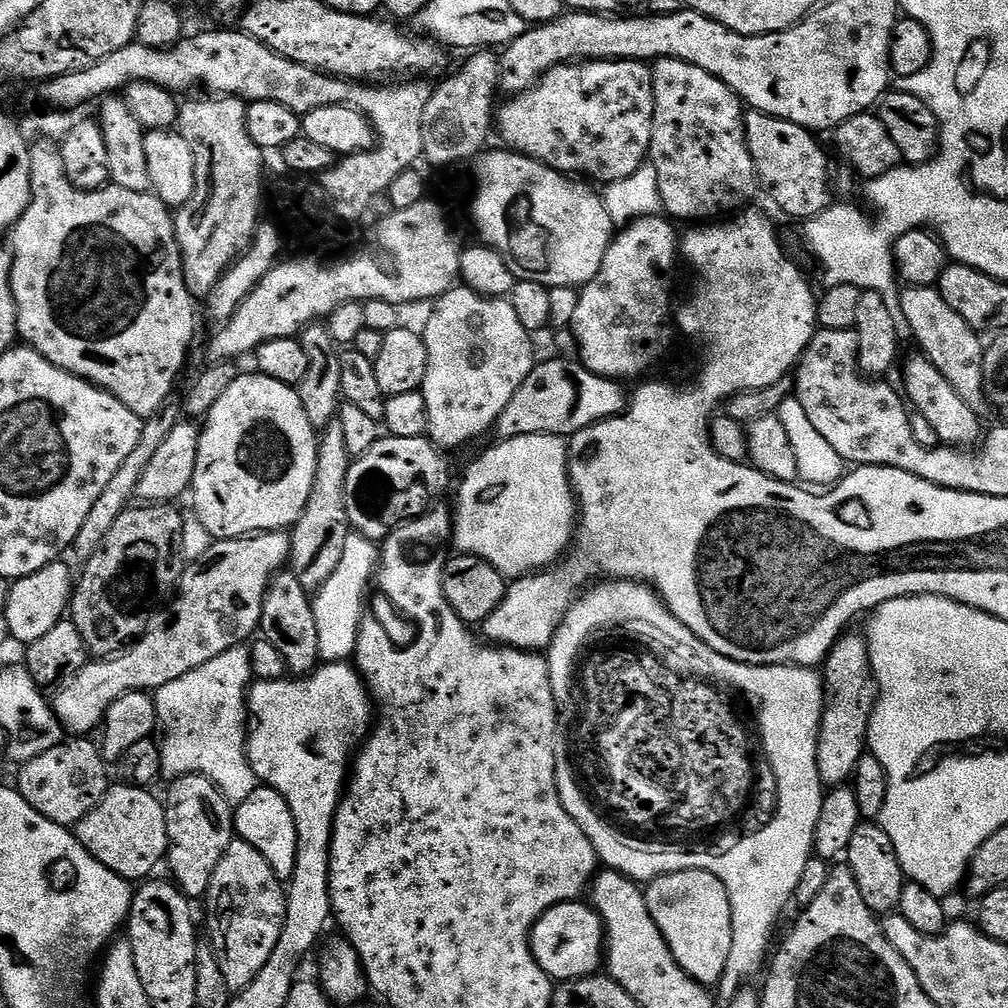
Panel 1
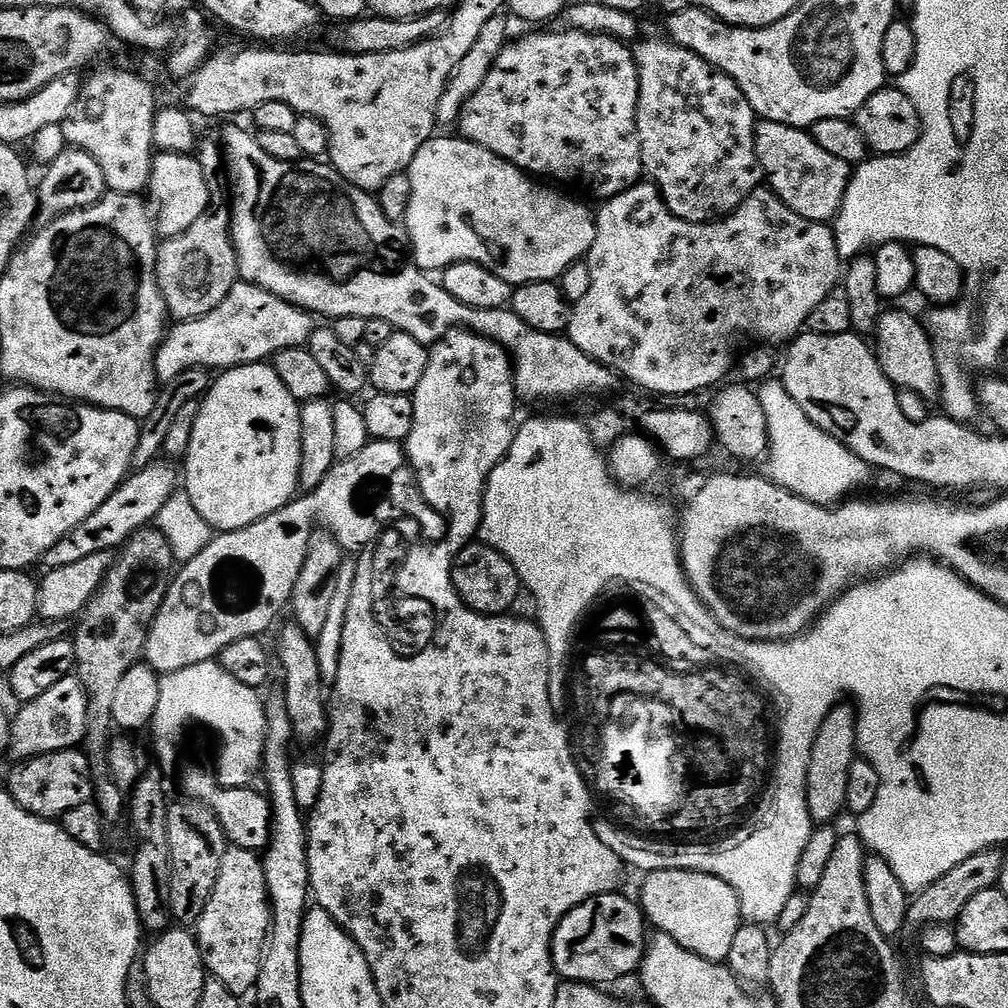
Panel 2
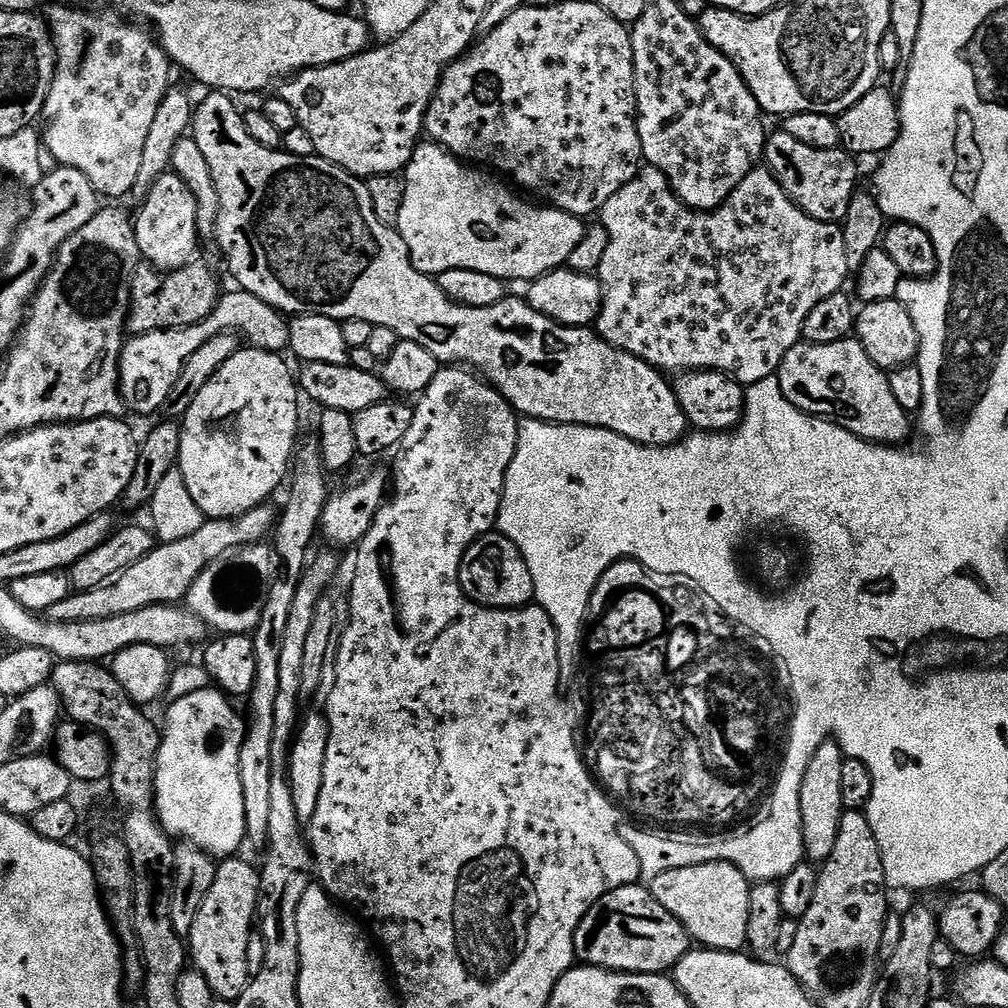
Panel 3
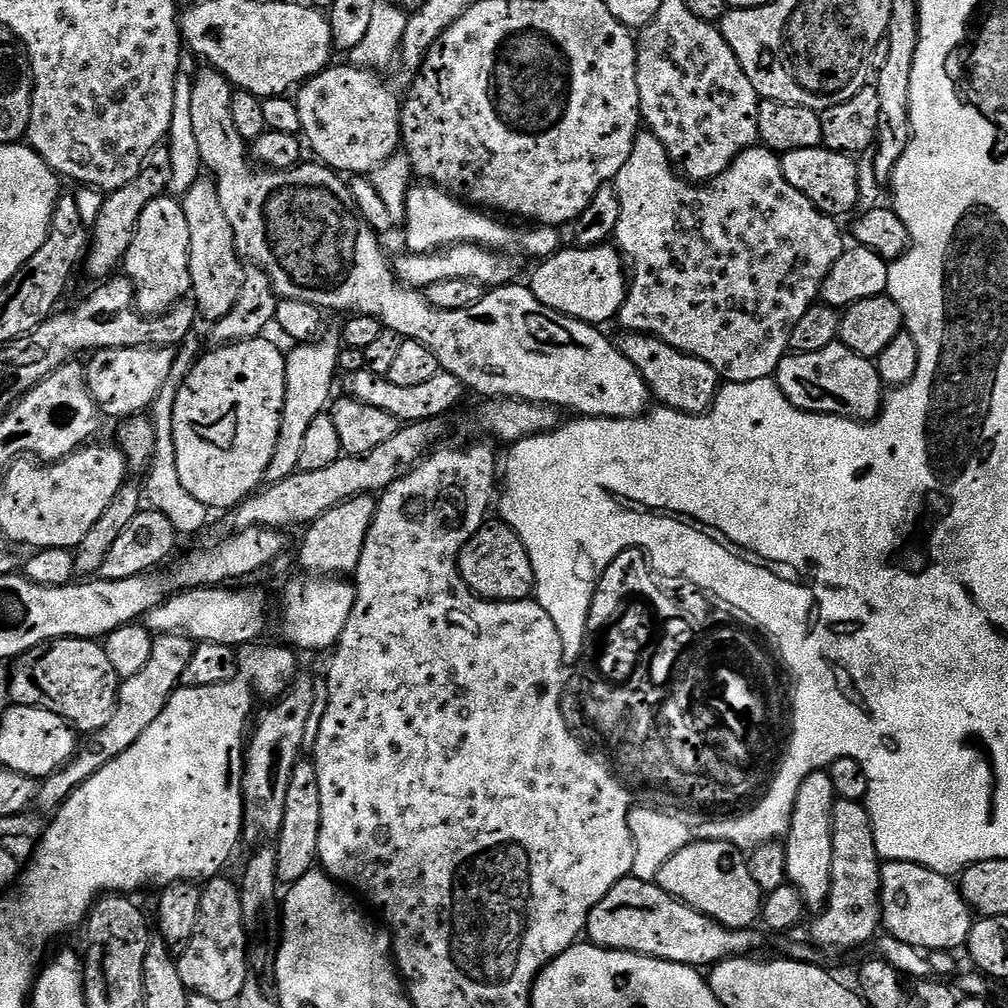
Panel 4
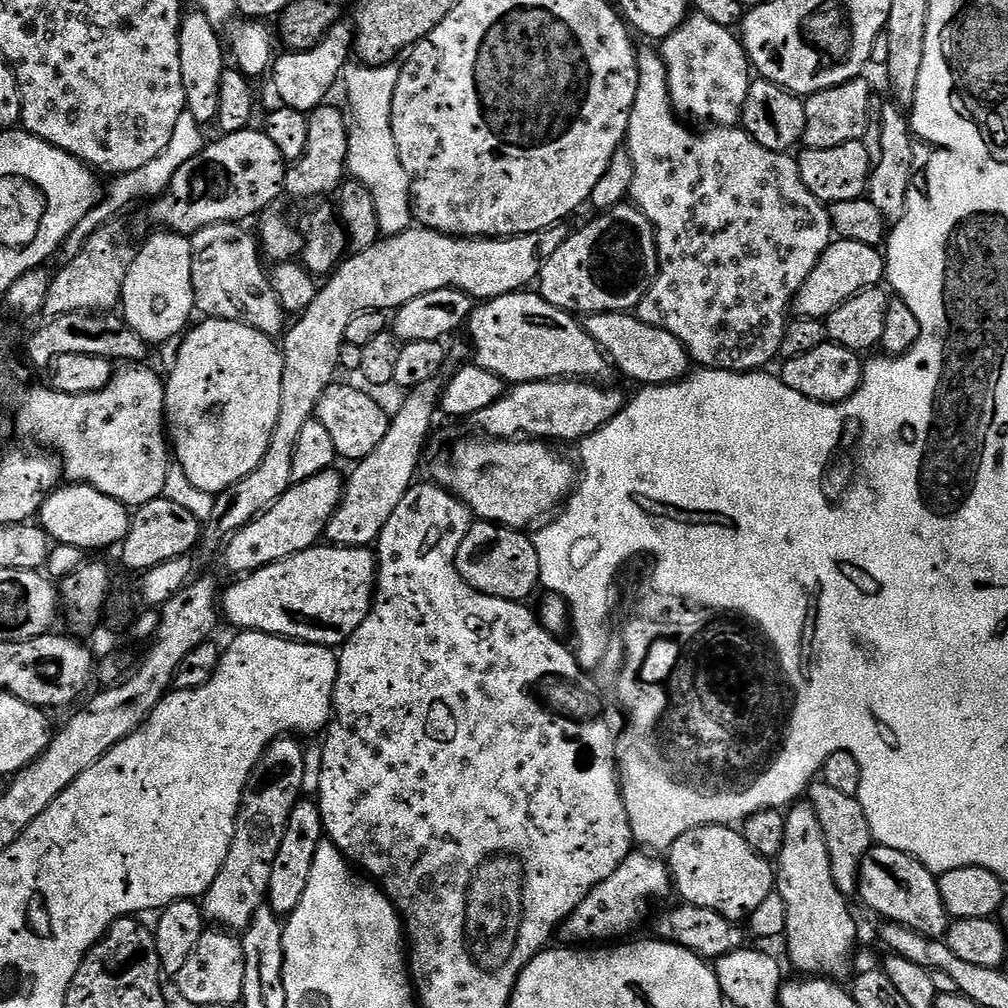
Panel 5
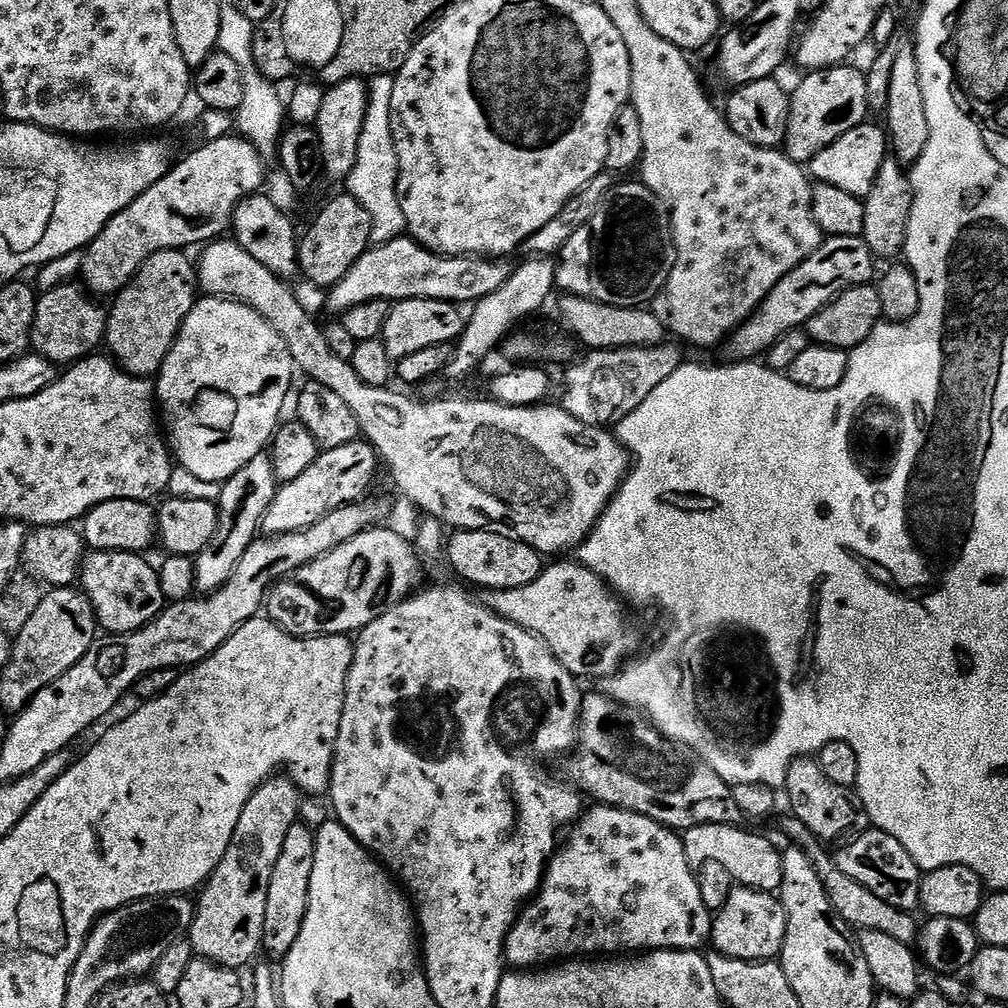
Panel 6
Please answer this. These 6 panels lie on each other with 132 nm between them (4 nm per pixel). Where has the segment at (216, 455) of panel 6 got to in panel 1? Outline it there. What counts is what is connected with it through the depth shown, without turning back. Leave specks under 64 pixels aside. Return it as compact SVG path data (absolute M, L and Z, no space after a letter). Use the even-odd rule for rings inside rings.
M259 374L252 376L237 375L236 381L222 393L222 398L214 402L214 406L203 417L200 428L200 441L198 442L198 462L194 466L194 478L190 489L194 514L210 530L213 541L239 540L241 536L251 536L261 532L278 532L291 529L298 522L302 510L306 510L306 502L310 499L310 490L314 490L314 470L318 466L318 429L310 426L310 418L306 418L306 410L302 410L299 391L291 384L274 382L274 378L266 378Z

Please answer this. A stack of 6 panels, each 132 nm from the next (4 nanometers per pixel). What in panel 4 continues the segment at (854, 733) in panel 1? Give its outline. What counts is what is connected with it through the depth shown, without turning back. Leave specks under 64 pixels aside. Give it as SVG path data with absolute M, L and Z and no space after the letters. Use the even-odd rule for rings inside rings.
M817 770L809 774L802 782L802 786L798 786L798 798L794 798L790 830L783 841L788 883L799 890L809 909L823 909L828 903L828 895L832 889L834 866L832 815L837 799L834 782L830 782L827 771Z

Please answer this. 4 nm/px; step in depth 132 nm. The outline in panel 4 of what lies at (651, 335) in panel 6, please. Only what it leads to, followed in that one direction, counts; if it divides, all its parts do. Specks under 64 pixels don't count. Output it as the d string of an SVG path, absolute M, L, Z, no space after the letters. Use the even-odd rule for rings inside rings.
M624 332L618 340L618 347L646 382L649 393L656 396L665 408L673 408L686 414L700 416L711 408L722 387L722 378L710 366L710 362L702 362L702 358L694 358L656 336L647 336L641 332Z

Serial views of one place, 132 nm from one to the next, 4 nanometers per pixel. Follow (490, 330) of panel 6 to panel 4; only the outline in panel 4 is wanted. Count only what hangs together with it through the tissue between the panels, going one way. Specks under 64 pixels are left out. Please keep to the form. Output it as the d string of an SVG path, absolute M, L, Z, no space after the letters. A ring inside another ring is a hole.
M371 495L356 496L353 500L342 502L334 510L328 510L303 529L300 564L308 574L336 578L341 574L355 573L358 558L362 558L362 546L366 546L366 534L370 534L370 526L374 522L376 505L377 501Z

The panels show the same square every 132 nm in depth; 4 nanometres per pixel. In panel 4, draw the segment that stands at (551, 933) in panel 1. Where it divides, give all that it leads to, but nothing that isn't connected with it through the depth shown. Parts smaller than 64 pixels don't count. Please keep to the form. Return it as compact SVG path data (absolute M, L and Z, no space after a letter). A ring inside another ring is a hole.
M633 876L616 883L611 893L591 911L586 934L589 941L600 948L621 949L695 968L710 968L724 960L747 957L767 938L758 928L722 926L717 920L666 894L655 881Z

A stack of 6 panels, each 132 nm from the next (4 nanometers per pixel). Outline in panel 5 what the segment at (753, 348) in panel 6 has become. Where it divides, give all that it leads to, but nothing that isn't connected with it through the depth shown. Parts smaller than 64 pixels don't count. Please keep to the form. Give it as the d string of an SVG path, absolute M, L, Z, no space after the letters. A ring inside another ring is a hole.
M833 239L831 246L822 254L818 266L810 270L810 278L802 282L802 290L792 299L791 311L799 318L824 320L842 302L854 298L867 288L877 287L886 276L886 256L880 248L871 248L862 242Z

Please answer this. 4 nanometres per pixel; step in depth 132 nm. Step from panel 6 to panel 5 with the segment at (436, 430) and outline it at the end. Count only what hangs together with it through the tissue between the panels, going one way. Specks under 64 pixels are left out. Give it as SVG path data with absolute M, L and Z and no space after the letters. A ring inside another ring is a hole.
M233 222L206 226L191 233L190 239L196 312L204 318L237 320L270 337L279 337L286 328L286 313L282 302L278 302L278 294L274 294L266 268L264 272L265 261L257 237ZM527 438L476 439L480 440L458 441L452 448L452 461L438 477L443 487L468 505L473 517L524 530L539 516L555 513L561 501L573 491L572 464L562 453L555 452L551 443Z

